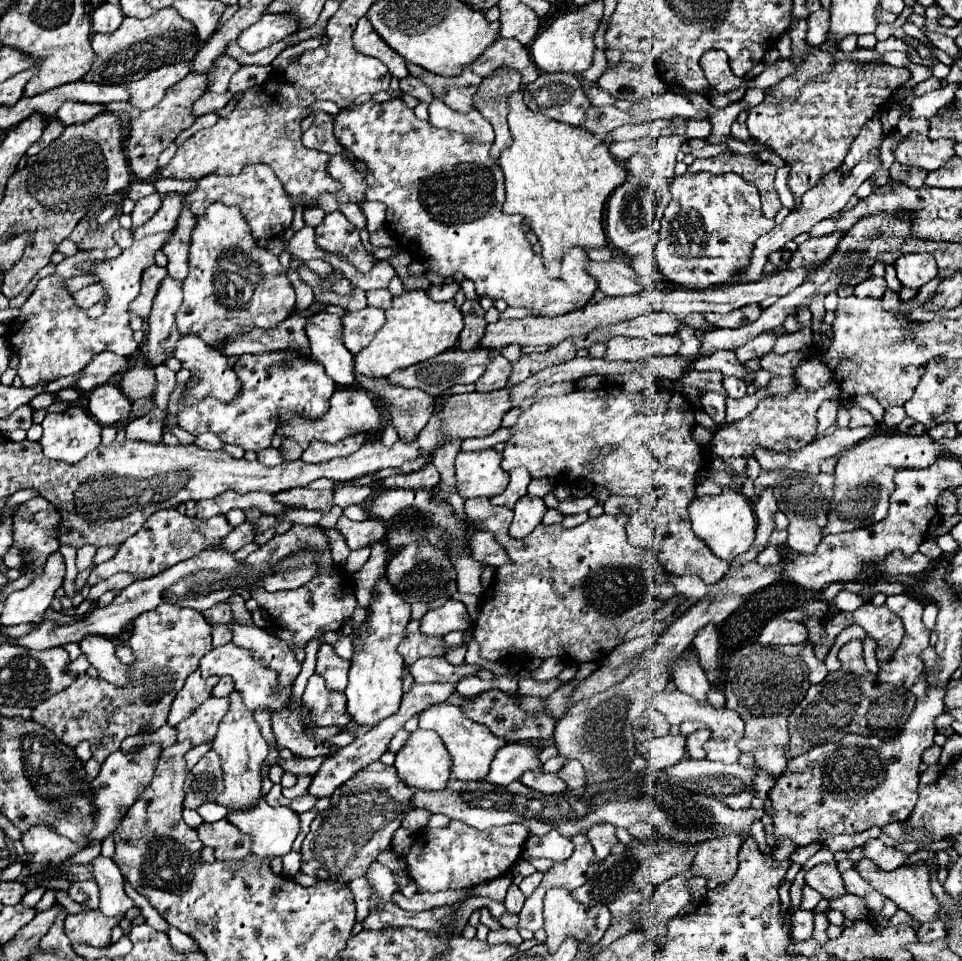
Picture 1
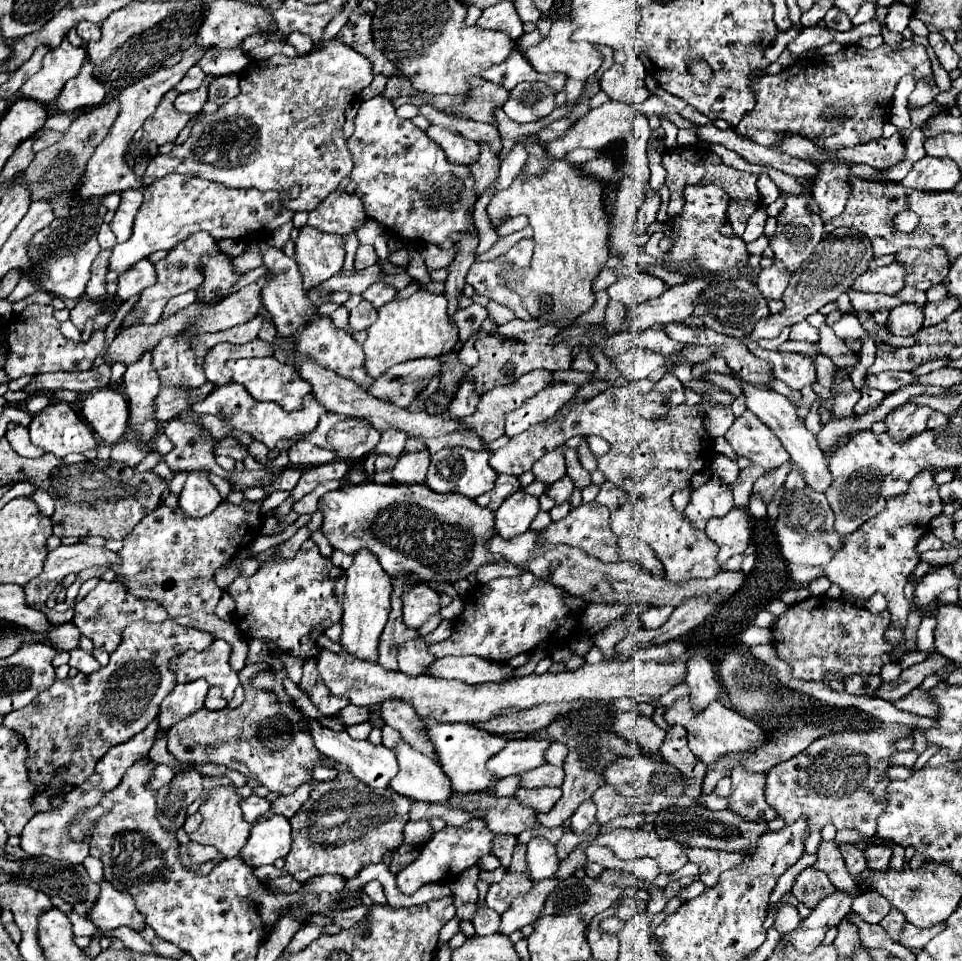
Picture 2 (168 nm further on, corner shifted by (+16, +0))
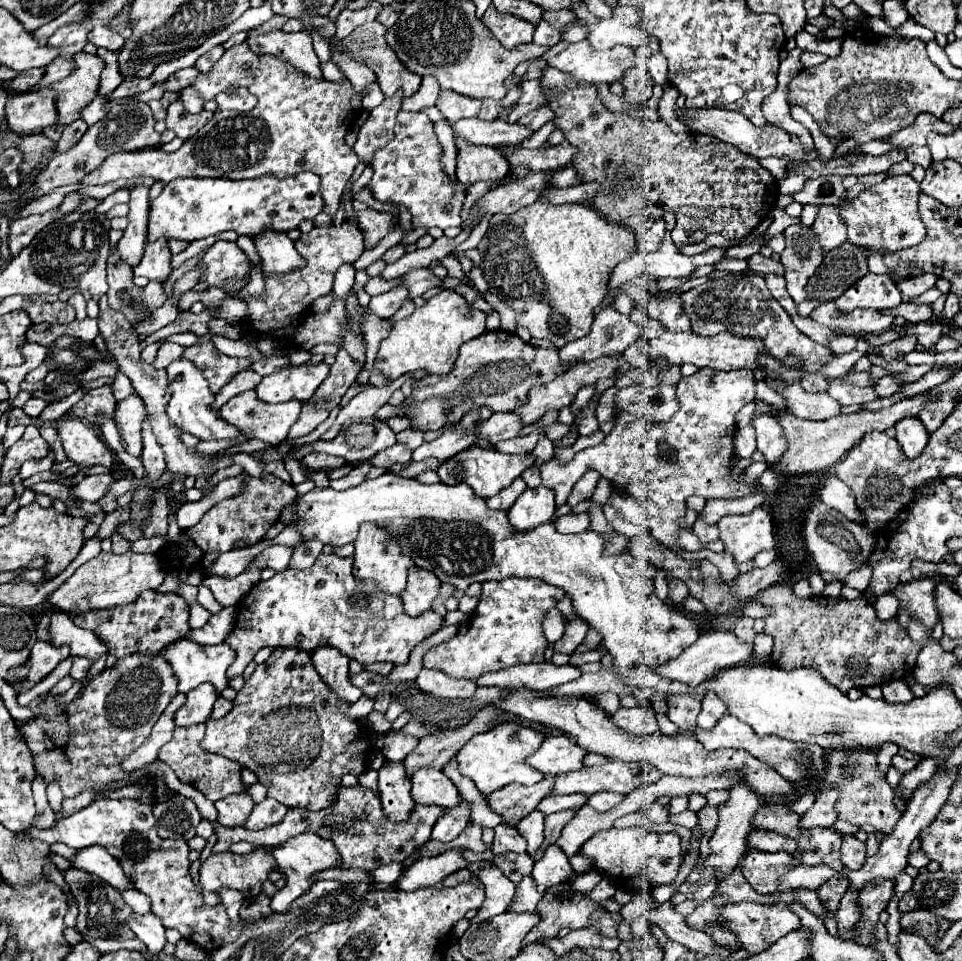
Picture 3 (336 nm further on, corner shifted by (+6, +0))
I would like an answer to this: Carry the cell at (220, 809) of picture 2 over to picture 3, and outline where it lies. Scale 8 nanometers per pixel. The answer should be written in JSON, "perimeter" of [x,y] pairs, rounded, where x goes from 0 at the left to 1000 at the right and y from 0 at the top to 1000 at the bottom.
{"perimeter":[[[274,881],[254,890],[245,890],[241,886],[218,888],[208,902],[208,919],[216,927],[239,923],[260,931],[270,929],[270,923],[283,904],[285,892]]]}

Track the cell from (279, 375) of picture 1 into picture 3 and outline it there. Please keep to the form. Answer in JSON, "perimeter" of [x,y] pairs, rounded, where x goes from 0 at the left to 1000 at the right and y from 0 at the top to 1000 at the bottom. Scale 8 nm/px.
{"perimeter":[[[328,378],[328,380],[310,380],[285,386],[277,392],[272,392],[270,401],[266,401],[266,409],[272,417],[279,419],[291,419],[291,417],[322,417],[326,407],[333,403],[333,399],[341,390],[341,380]]]}

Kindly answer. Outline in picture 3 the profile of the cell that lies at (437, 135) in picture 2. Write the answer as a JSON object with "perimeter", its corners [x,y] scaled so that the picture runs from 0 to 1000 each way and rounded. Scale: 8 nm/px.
{"perimeter":[[[474,143],[474,186],[482,193],[491,193],[499,186],[511,186],[511,188],[524,188],[530,180],[528,168],[518,159],[516,153],[505,151],[484,151],[482,147],[476,147]]]}

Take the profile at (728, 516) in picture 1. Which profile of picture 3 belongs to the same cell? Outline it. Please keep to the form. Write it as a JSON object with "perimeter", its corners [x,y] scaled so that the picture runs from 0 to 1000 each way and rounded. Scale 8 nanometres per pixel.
{"perimeter":[[[786,528],[778,536],[755,536],[746,542],[748,561],[755,567],[755,573],[761,575],[765,588],[778,582],[784,582],[786,575],[805,571],[805,550],[802,538],[792,528]]]}

